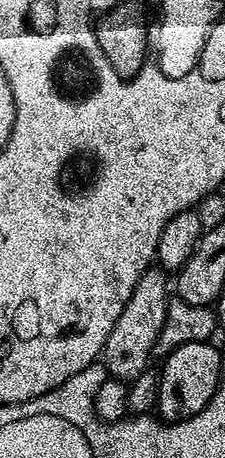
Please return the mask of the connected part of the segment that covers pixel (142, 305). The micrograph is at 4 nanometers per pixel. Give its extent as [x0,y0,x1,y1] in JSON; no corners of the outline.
[102,266,170,382]

